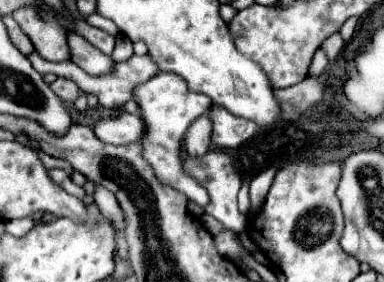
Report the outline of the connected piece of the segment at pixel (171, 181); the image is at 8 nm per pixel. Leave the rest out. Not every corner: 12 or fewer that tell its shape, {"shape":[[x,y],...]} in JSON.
{"shape":[[178,74],[134,90],[144,158],[160,182],[200,206],[208,192],[182,170],[180,142],[212,100]]}

